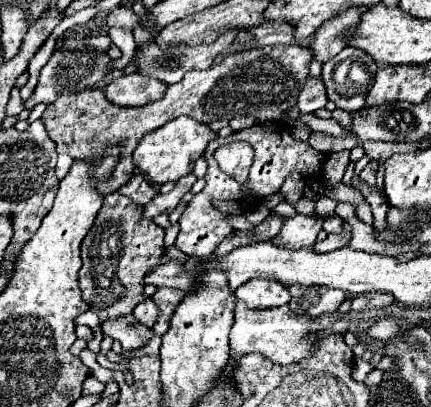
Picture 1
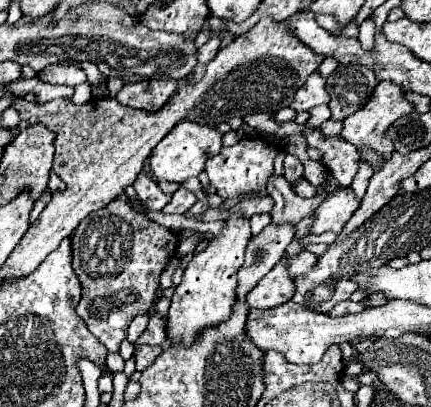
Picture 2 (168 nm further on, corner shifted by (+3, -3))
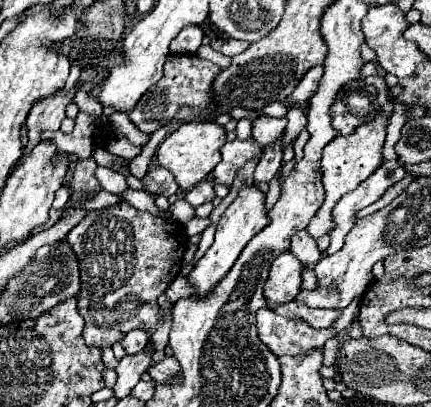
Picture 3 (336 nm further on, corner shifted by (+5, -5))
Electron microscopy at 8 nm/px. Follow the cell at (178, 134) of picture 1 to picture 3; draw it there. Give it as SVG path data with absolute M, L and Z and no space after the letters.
M189 121L189 123L181 123L179 129L175 129L157 149L157 163L165 169L169 169L175 179L177 185L181 189L191 189L195 187L199 181L203 181L213 169L215 165L221 161L221 145L227 141L227 131L225 127L217 125L215 121Z

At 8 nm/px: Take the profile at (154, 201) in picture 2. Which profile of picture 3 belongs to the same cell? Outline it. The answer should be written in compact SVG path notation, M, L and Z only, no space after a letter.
M177 199L177 203L173 203L173 217L181 223L187 223L195 217L195 209L185 199Z

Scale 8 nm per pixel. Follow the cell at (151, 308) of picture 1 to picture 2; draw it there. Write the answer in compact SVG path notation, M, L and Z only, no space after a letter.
M137 315L137 317L133 317L133 321L131 321L131 325L129 325L129 331L127 331L129 343L135 343L135 341L137 341L137 337L145 331L147 321L149 321L147 315Z

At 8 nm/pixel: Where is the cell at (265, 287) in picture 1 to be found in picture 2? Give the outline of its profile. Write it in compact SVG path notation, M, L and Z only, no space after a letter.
M279 261L257 285L255 289L251 289L245 297L249 307L255 309L271 309L277 305L283 305L285 301L289 301L295 293L295 285L293 279L287 277L287 267L283 265L283 261Z

